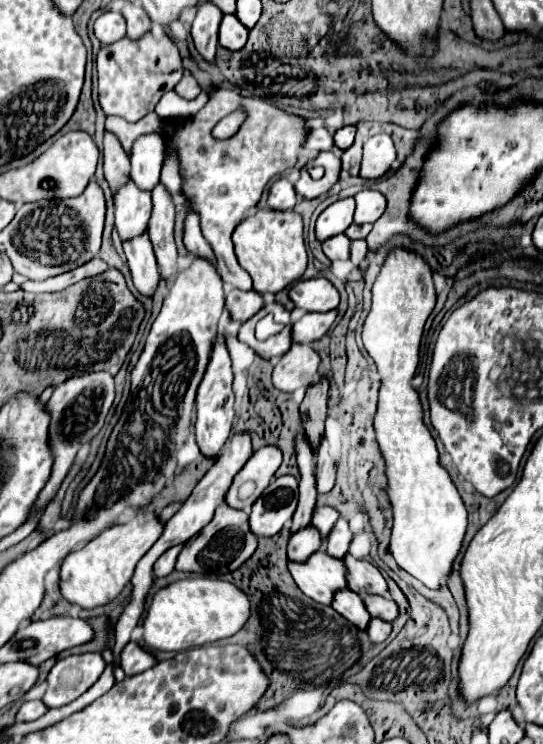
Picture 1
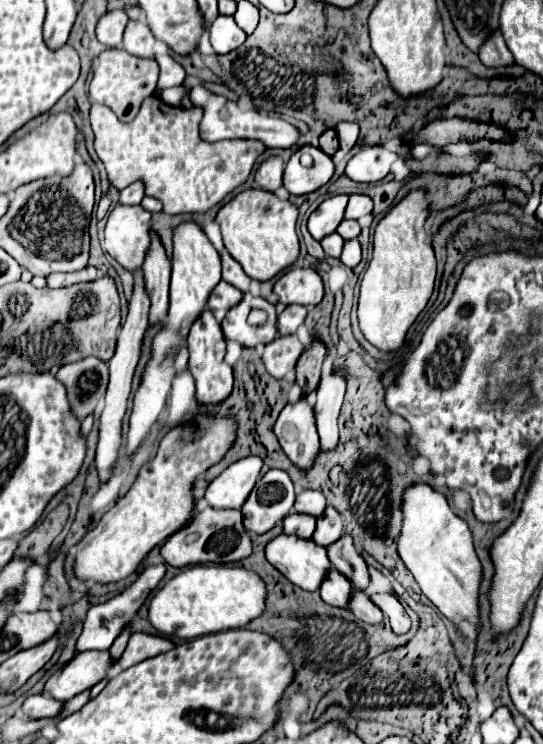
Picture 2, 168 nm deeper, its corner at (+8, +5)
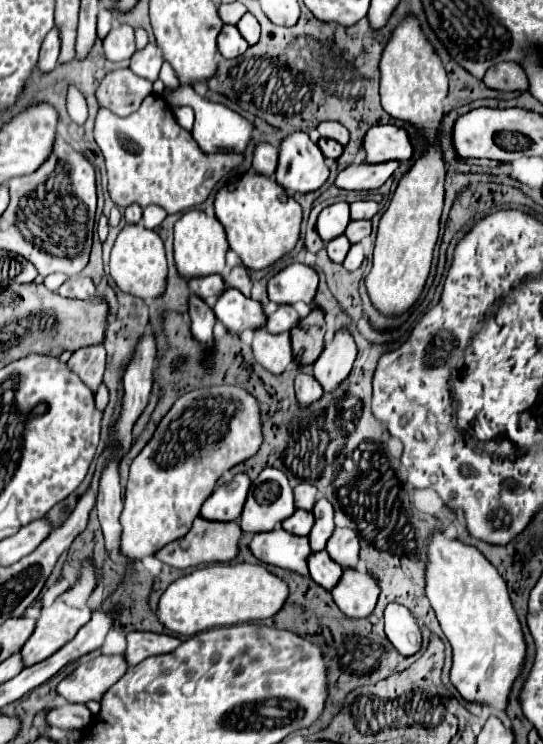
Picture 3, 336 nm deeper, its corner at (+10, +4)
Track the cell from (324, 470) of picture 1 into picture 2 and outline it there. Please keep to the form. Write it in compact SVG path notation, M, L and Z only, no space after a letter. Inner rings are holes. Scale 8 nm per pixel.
M342 370L324 376L316 388L316 426L322 450L332 450L338 444L338 412L346 394L346 378Z

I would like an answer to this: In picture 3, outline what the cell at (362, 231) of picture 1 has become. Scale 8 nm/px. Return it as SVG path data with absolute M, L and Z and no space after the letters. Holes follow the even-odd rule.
M350 221L344 235L348 237L350 243L358 243L360 239L370 235L370 221Z

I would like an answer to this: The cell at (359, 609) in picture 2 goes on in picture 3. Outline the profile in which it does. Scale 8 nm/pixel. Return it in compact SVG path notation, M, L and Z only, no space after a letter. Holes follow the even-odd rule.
M344 569L342 579L336 589L332 589L334 603L342 609L342 613L354 619L364 619L374 611L378 593L380 589L376 579L358 569Z

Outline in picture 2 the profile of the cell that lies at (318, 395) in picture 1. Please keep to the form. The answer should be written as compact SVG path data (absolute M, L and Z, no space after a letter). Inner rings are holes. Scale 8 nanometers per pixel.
M314 340L308 350L298 358L296 364L296 384L300 384L302 392L308 394L316 390L316 384L320 382L320 370L326 356L326 346L322 340Z

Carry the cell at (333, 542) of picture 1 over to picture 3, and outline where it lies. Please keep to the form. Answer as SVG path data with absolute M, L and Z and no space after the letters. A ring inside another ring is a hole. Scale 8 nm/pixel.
M318 499L312 513L316 517L316 523L314 523L314 527L312 527L310 535L308 535L310 547L314 551L322 551L326 547L328 539L334 533L334 509L332 509L332 503L326 501L326 499Z

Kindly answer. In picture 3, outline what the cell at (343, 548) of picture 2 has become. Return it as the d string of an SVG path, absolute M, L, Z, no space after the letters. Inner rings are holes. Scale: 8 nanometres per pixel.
M336 529L334 537L330 537L326 551L332 561L336 561L342 569L350 569L358 565L358 535L352 529Z

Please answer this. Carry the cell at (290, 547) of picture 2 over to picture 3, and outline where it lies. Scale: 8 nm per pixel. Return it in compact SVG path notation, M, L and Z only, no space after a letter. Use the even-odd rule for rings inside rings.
M278 527L270 533L254 535L254 539L250 541L250 549L262 563L290 569L302 577L310 577L306 565L312 553L308 537L298 537Z

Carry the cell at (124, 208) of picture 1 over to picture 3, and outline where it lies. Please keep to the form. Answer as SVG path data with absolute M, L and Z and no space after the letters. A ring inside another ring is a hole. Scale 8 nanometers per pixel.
M124 225L114 241L112 253L110 253L110 275L114 277L116 285L142 299L158 297L164 291L166 285L166 255L164 255L164 243L158 237L156 231L146 229L144 225Z

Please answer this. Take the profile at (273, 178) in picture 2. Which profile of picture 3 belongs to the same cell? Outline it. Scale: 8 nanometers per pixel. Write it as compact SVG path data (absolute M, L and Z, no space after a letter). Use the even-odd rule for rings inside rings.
M260 143L254 151L254 161L252 161L252 169L258 175L264 177L274 177L274 169L278 165L278 149L268 145L268 143Z

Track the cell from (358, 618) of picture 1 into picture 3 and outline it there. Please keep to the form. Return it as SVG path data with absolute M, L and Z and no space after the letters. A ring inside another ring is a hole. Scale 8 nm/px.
M326 551L312 553L308 559L308 567L310 577L326 591L332 591L338 585L338 579L342 577L342 567L338 567L338 563L334 563Z

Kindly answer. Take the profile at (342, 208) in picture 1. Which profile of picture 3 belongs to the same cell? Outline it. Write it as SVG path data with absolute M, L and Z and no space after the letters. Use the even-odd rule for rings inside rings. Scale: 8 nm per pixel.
M334 203L334 205L328 205L320 211L318 221L316 221L316 231L322 237L322 241L328 243L334 237L342 235L348 223L350 223L348 203Z

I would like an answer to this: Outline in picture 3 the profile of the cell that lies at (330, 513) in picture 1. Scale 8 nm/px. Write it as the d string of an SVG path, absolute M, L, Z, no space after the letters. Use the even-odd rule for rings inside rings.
M300 483L294 487L294 503L296 509L304 509L304 511L312 511L312 507L316 505L316 487L310 483Z

